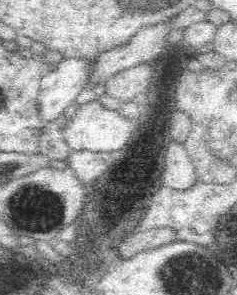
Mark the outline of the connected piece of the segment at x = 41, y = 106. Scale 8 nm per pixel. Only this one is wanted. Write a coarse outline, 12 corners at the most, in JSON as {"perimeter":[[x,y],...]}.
{"perimeter":[[66,58],[42,78],[38,113],[54,123],[86,81],[90,60]]}

